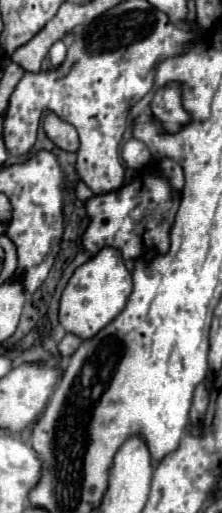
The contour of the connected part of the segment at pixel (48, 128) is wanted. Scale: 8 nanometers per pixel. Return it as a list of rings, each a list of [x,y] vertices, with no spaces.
[[[47,114],[45,122],[43,122],[43,128],[45,128],[45,134],[49,136],[49,140],[55,146],[59,146],[67,152],[77,152],[79,150],[77,130],[71,124],[59,120],[55,114]]]

